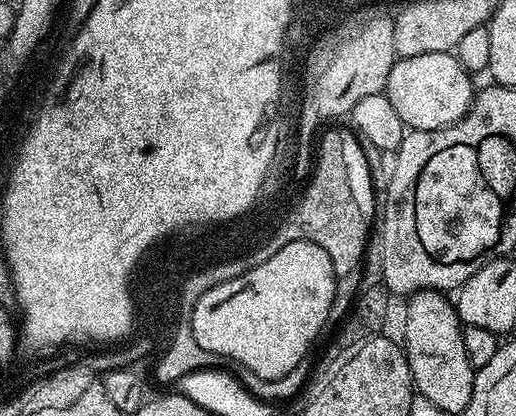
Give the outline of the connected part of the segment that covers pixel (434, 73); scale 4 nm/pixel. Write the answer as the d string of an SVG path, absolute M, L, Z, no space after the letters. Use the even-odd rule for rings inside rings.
M449 52L404 56L395 59L384 95L390 99L407 129L415 132L436 130L456 123L470 109L476 95L476 87L470 79L471 73L463 68L457 55Z

